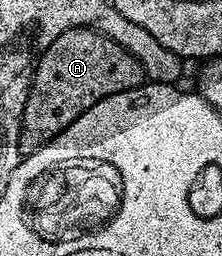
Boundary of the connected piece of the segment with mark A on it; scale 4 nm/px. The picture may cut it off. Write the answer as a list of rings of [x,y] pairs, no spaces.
[[[69,29],[43,49],[46,50],[43,51],[42,58],[39,61],[37,58],[33,66],[34,79],[30,83],[30,94],[22,116],[22,130],[18,136],[18,151],[22,155],[34,153],[44,147],[53,137],[63,133],[73,121],[80,119],[80,115],[84,115],[88,107],[105,101],[108,95],[136,89],[144,81],[140,62],[127,49],[120,47],[120,43],[108,39],[95,29]]]

